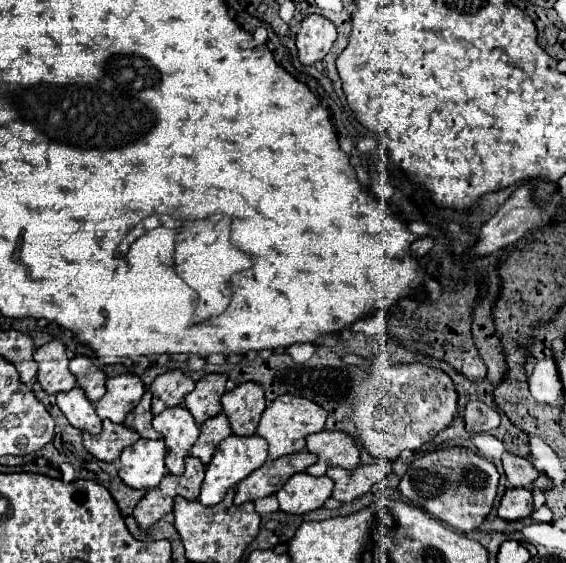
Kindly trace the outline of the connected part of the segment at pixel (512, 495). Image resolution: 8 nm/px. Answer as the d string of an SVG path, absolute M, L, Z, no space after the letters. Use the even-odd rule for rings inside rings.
M510 488L500 500L498 516L502 520L522 520L534 512L532 492L528 488Z

